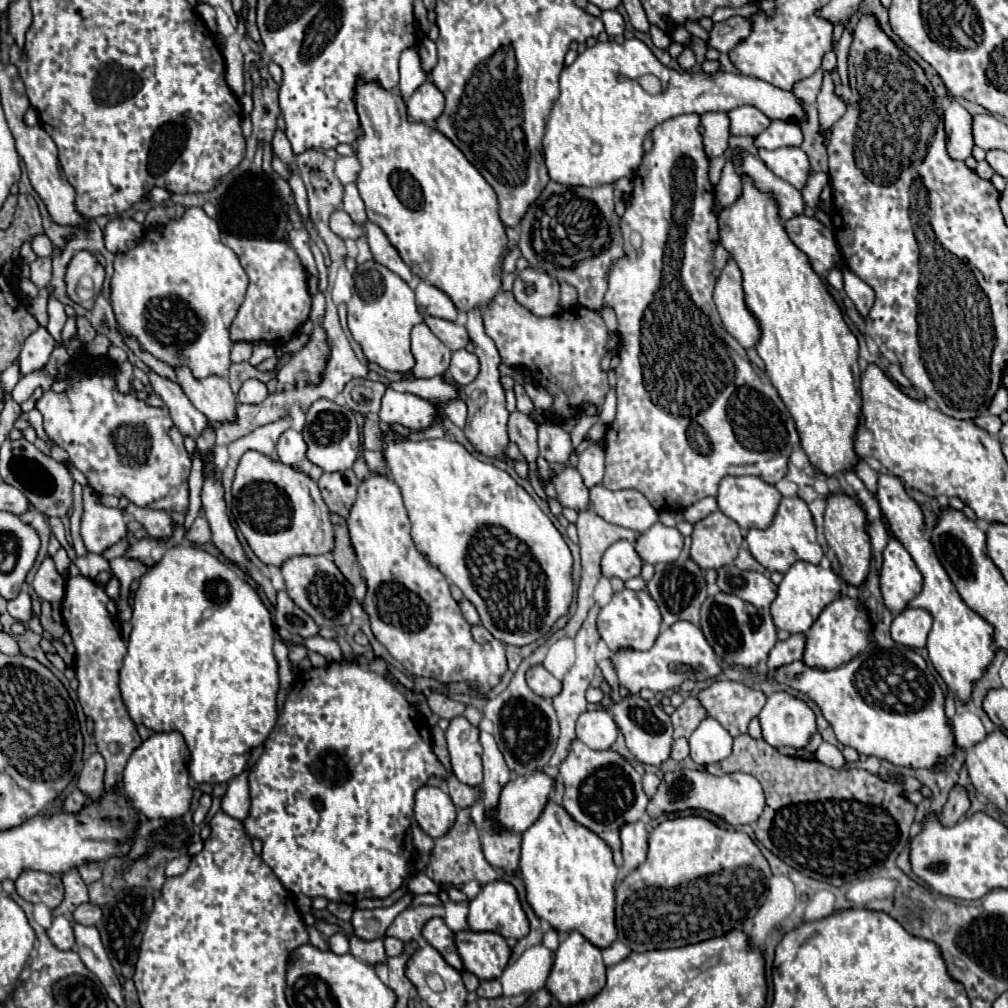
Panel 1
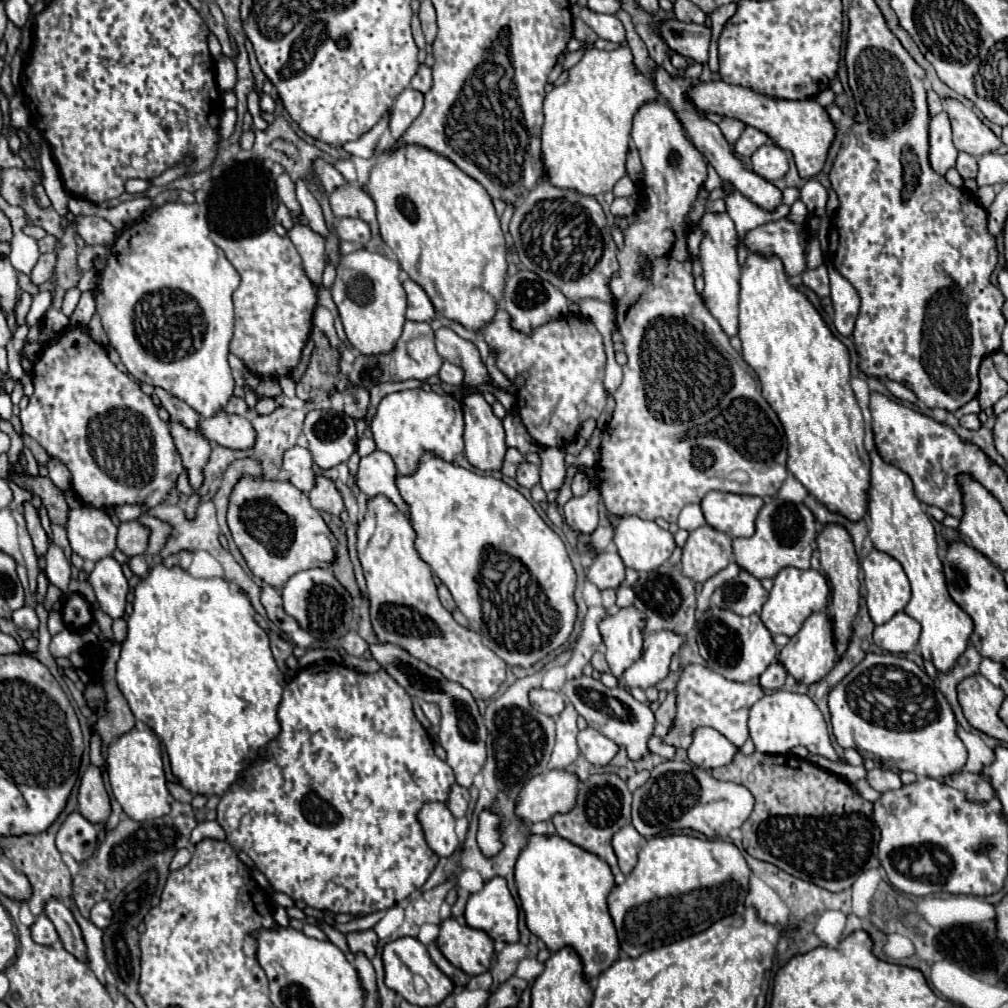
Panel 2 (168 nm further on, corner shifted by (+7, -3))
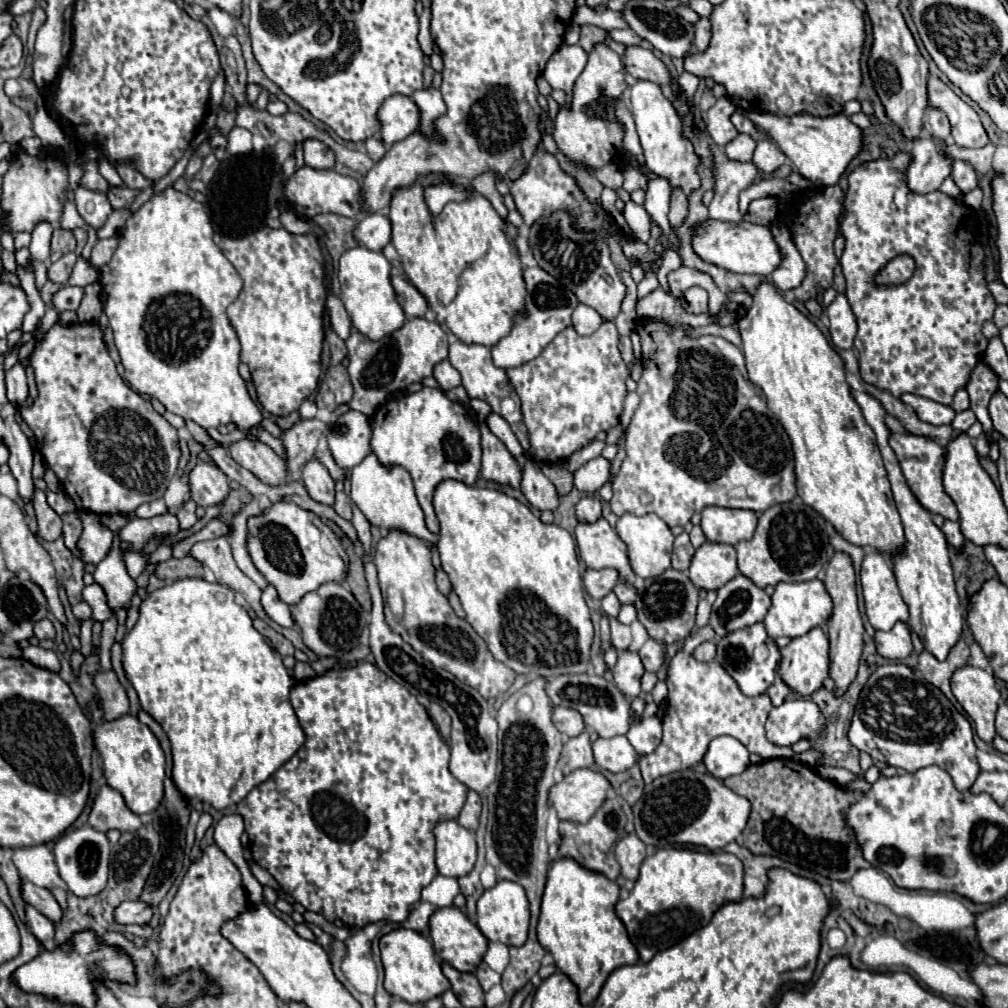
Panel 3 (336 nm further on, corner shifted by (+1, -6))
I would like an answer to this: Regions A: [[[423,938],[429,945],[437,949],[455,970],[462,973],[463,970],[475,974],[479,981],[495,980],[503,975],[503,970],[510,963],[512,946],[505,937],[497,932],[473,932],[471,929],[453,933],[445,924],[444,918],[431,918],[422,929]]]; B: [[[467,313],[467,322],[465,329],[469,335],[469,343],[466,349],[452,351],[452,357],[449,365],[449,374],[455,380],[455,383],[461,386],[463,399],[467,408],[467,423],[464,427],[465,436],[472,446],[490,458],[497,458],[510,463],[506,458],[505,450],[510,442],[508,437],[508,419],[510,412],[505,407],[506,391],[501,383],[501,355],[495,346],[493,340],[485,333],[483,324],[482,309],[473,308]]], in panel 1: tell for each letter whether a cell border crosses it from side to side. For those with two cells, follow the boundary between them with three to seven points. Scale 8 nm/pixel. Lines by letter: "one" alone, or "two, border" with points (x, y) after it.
A: two, border (455, 933), (454, 944), (464, 969)
B: two, border (465, 349), (478, 359), (480, 369), (471, 381), (461, 387)

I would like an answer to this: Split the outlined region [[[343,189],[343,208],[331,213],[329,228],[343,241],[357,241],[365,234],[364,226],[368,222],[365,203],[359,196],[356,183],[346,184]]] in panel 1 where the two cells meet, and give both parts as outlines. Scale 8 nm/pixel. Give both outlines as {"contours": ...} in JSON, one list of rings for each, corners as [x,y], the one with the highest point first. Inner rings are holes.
{"contours":[[[[349,183],[343,187],[342,205],[355,224],[364,227],[368,222],[365,203],[361,200],[356,183]]],[[[343,208],[331,213],[329,218],[329,228],[332,232],[337,234],[339,238],[342,238],[343,241],[346,241],[347,239],[357,241],[357,239],[363,237],[365,234],[364,227],[355,224]]]]}

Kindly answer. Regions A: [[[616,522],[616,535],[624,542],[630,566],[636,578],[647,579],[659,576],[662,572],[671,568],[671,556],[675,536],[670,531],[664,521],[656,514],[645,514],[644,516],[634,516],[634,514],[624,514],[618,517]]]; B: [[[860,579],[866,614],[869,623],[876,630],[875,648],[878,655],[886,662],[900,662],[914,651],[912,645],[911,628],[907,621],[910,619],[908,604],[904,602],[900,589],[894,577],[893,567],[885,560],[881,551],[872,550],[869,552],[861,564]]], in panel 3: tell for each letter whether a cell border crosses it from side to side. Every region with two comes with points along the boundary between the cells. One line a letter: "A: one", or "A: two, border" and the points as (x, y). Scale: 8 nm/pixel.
A: one
B: two, border (906, 622), (899, 620), (889, 629), (878, 629), (876, 631)

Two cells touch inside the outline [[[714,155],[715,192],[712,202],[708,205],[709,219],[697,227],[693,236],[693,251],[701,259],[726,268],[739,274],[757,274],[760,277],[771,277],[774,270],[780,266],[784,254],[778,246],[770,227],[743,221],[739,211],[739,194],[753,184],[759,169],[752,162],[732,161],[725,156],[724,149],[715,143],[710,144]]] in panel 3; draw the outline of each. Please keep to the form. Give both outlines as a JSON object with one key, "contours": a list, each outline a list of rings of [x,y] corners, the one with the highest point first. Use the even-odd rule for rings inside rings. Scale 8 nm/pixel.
{"contours":[[[[710,144],[714,155],[715,192],[708,205],[709,219],[724,222],[743,221],[739,211],[739,194],[753,184],[759,169],[752,162],[732,161],[725,156],[724,149]]],[[[712,219],[703,221],[693,236],[693,251],[701,259],[717,264],[717,267],[726,268],[730,272],[757,274],[769,278],[784,259],[784,254],[770,227],[746,221],[724,222]]]]}

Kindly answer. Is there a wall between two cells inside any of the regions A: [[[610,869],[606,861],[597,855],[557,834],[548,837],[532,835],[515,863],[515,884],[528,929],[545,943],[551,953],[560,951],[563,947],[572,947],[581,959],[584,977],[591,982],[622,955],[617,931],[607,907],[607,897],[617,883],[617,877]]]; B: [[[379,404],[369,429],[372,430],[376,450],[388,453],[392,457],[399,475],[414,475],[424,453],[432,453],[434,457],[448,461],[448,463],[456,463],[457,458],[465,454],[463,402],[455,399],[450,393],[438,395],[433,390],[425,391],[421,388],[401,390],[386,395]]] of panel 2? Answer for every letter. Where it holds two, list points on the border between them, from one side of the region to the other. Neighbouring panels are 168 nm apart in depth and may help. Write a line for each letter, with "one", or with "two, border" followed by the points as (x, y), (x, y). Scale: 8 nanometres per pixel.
A: one
B: one

